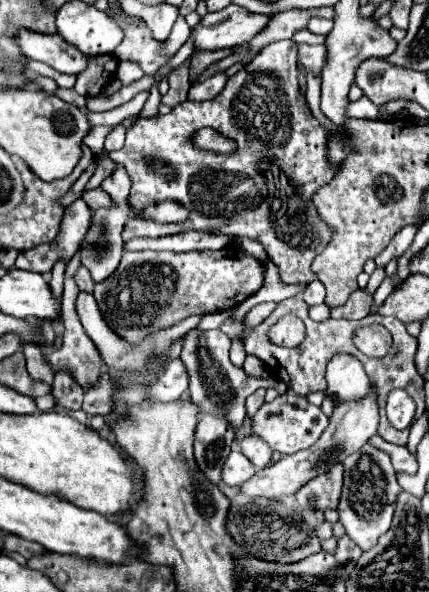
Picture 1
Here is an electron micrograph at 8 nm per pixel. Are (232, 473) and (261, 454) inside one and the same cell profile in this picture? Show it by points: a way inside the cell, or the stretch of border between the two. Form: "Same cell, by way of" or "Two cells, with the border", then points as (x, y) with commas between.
Two cells, with the border (237, 447), (253, 463), (253, 466), (256, 468), (256, 471)

